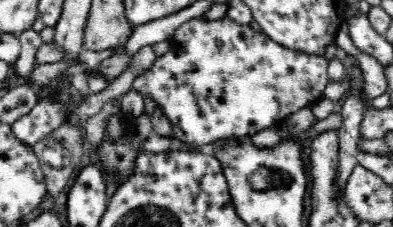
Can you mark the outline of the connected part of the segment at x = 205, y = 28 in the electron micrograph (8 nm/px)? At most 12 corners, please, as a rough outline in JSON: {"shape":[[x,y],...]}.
{"shape":[[228,16],[133,81],[193,148],[323,97],[324,56]]}

